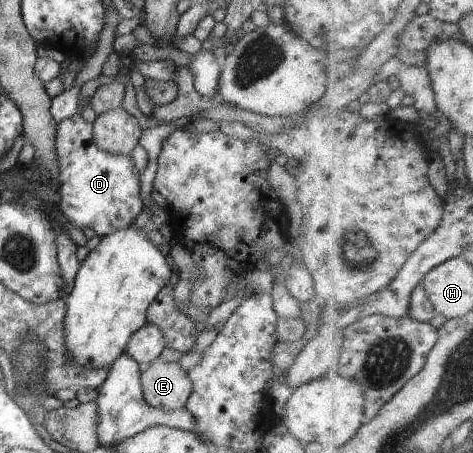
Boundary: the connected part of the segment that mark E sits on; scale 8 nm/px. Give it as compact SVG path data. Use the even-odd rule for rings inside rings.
M152 362L140 372L139 382L143 400L164 411L185 407L192 391L187 373L176 362Z

